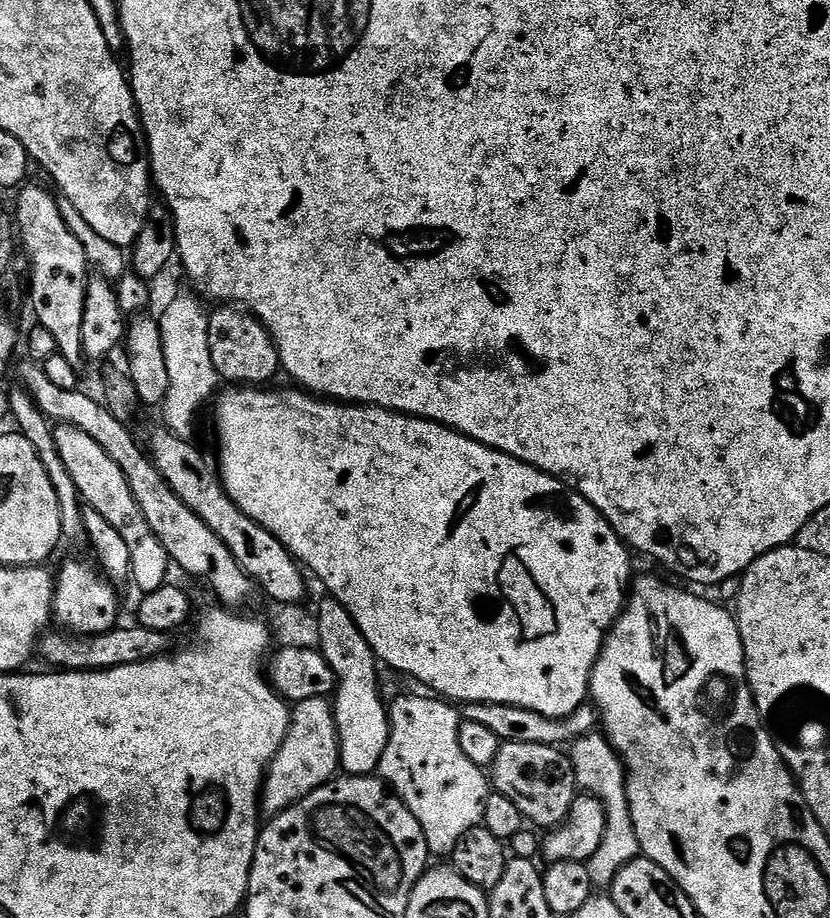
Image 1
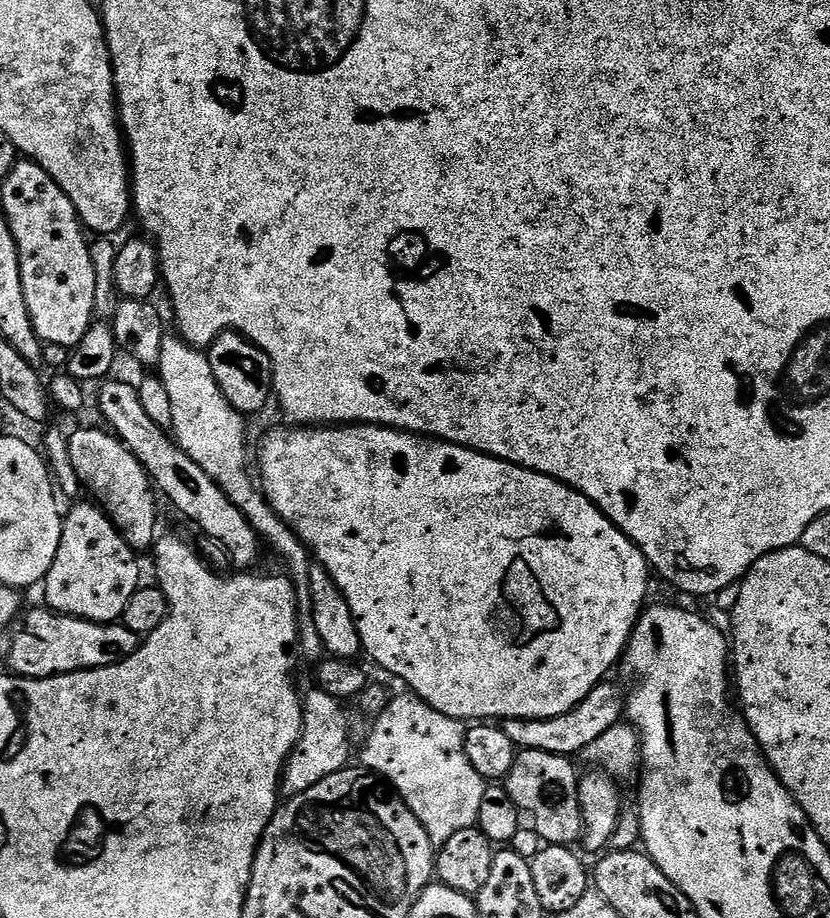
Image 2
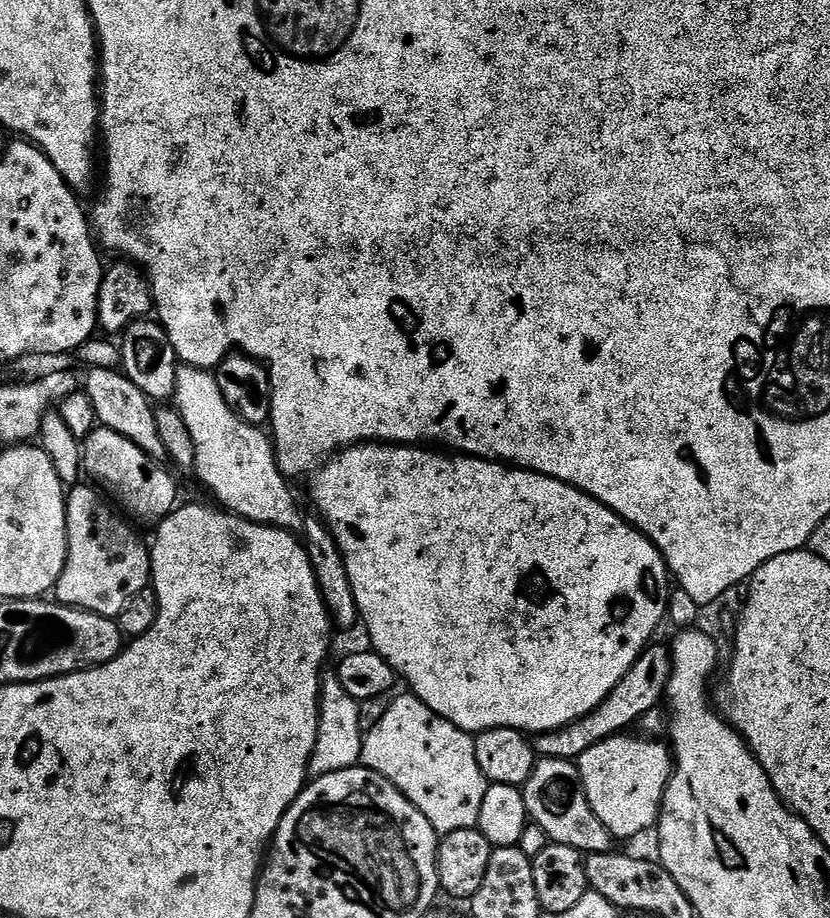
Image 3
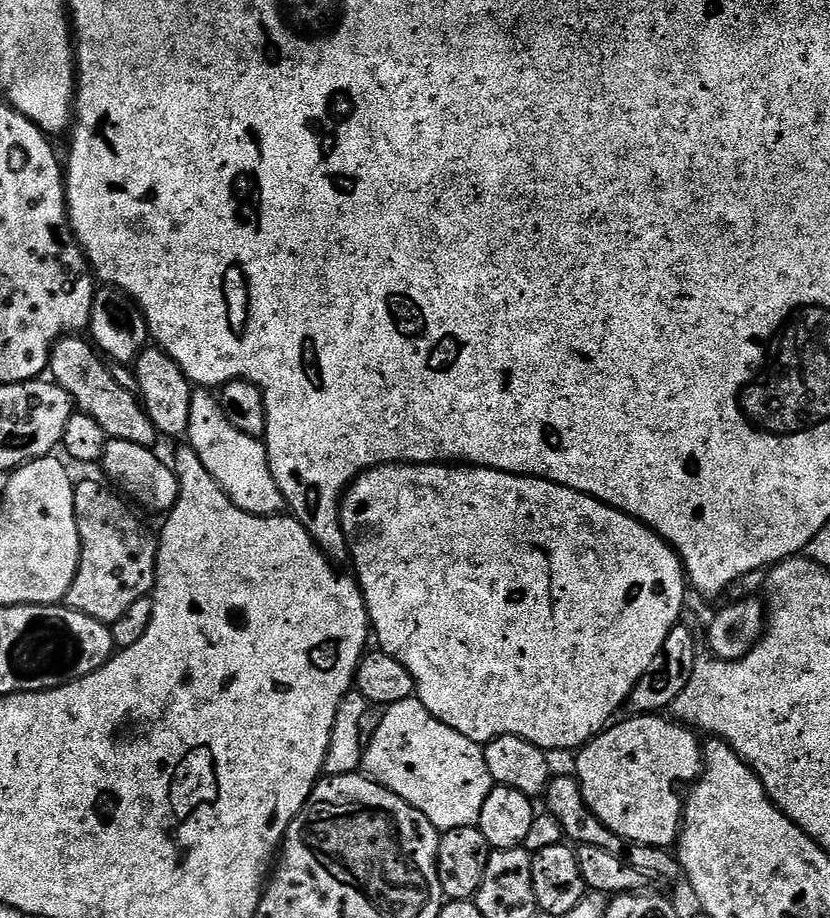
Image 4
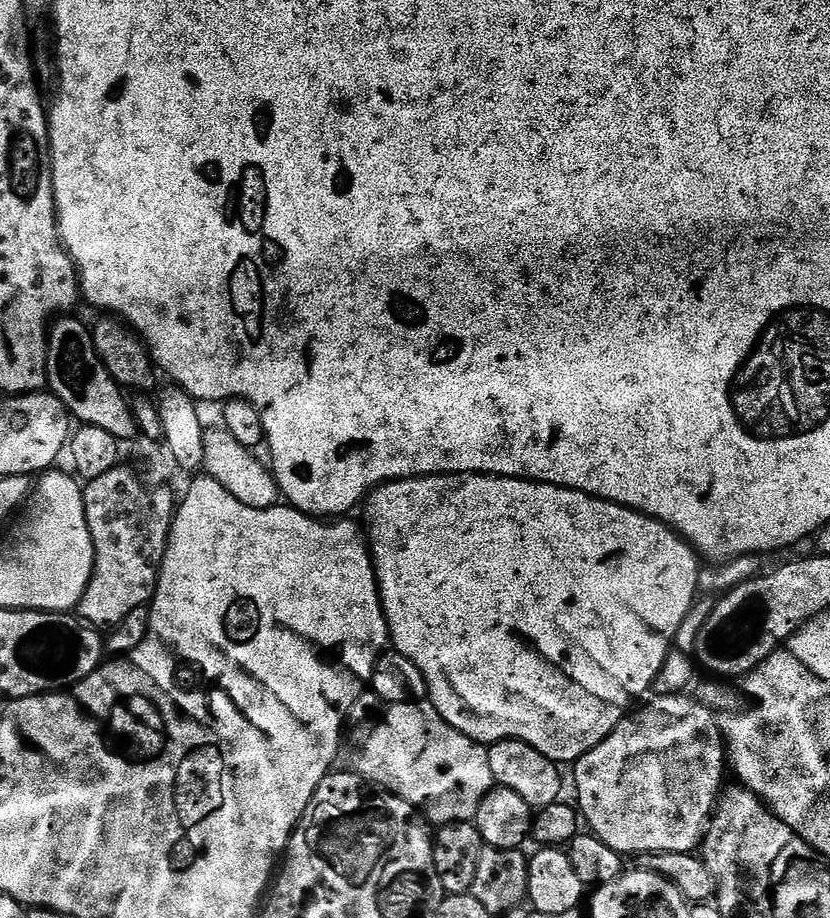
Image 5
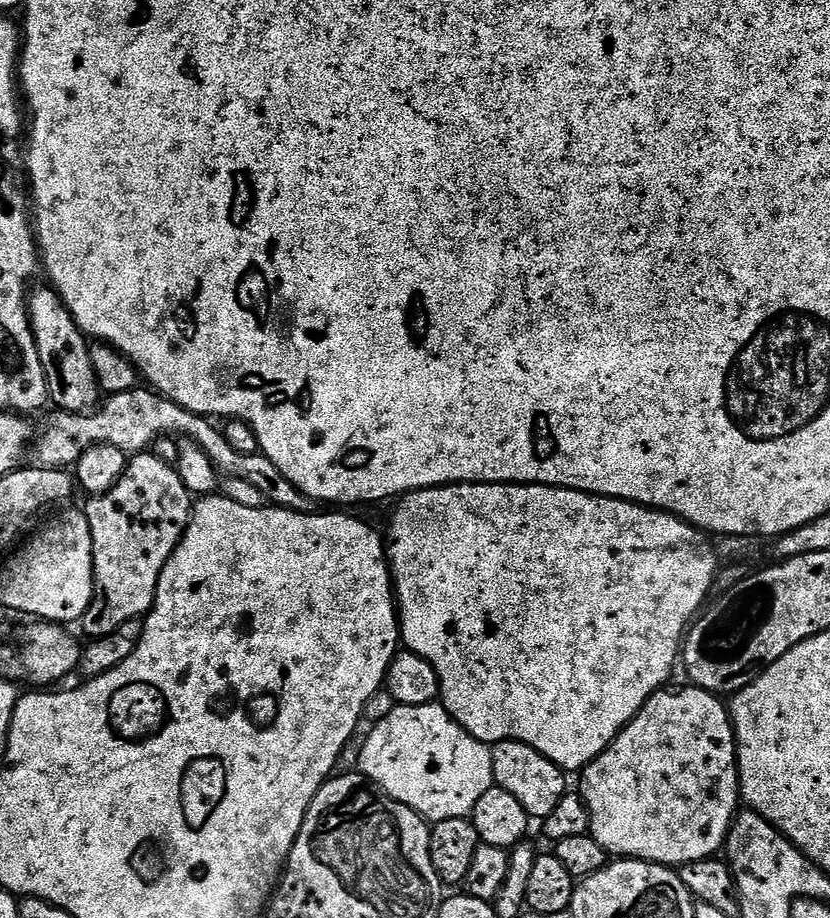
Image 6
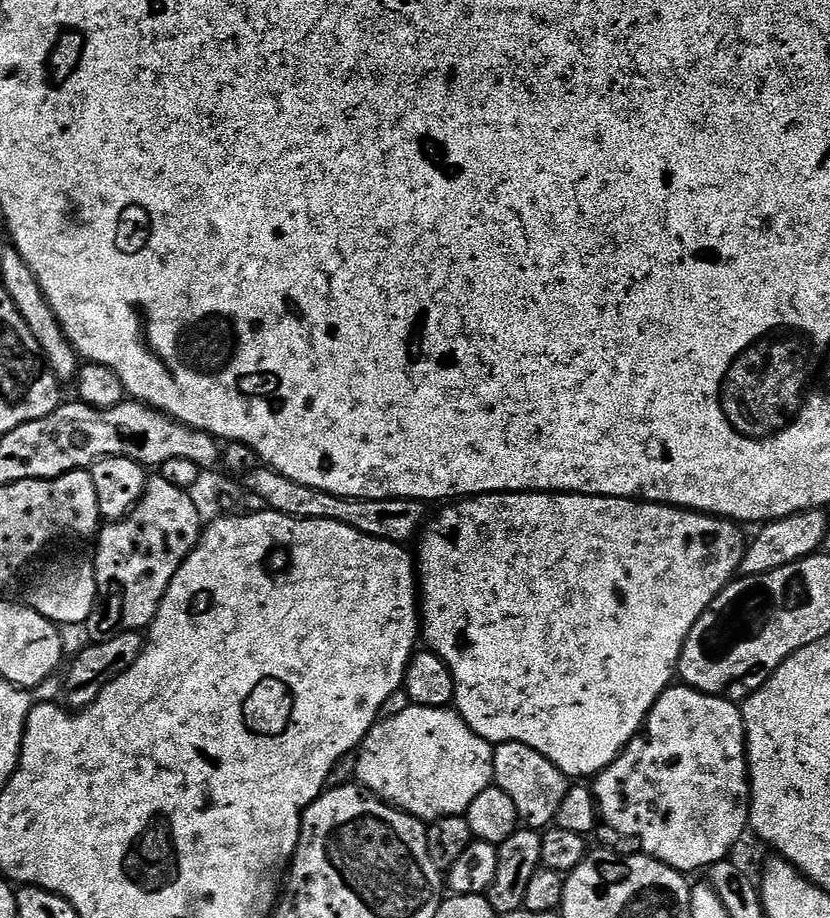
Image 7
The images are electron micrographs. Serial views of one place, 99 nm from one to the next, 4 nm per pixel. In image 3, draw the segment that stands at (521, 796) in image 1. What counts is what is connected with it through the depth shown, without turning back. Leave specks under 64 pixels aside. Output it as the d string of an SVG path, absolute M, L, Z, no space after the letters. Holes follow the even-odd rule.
M537 759L528 781L522 785L531 823L540 827L553 844L565 844L581 854L611 852L614 837L602 826L584 793L579 767L571 760Z

